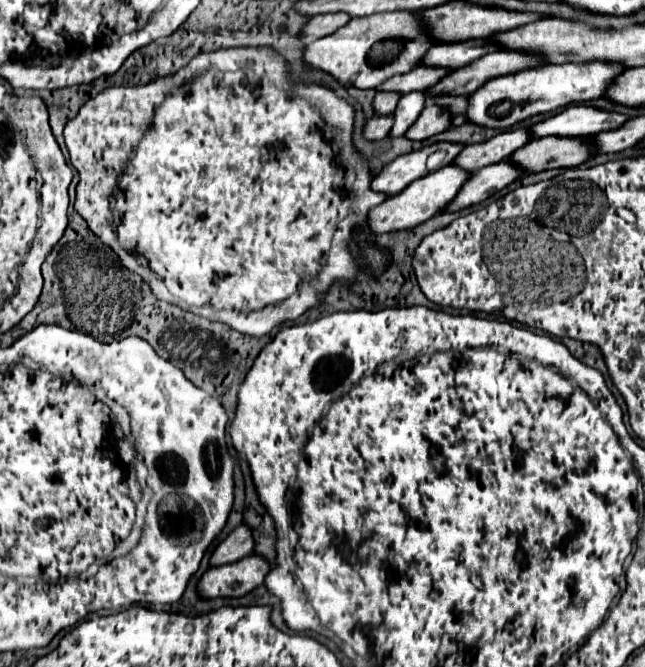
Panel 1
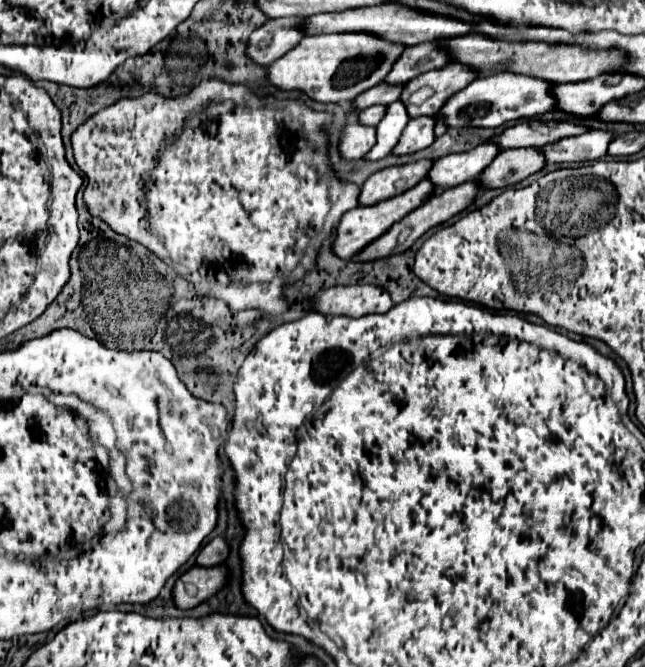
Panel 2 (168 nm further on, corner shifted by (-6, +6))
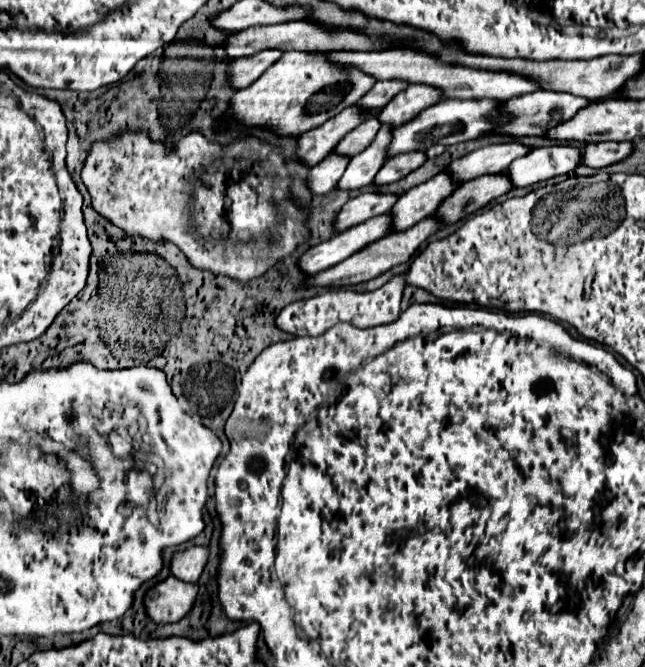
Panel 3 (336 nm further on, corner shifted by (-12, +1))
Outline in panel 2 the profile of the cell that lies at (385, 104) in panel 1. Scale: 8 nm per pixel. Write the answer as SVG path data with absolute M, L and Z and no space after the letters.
M376 104L376 106L370 106L370 108L362 110L358 122L360 122L360 124L368 124L368 126L376 126L376 124L384 118L384 114L386 114L386 106Z

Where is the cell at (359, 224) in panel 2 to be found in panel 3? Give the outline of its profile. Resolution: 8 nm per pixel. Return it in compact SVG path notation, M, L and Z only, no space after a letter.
M388 213L384 217L374 217L372 221L364 221L360 227L346 229L344 233L332 235L328 241L310 247L300 259L298 259L298 269L306 275L314 275L318 271L328 269L330 265L336 265L350 255L358 253L366 245L374 243L376 239L388 235L392 217Z

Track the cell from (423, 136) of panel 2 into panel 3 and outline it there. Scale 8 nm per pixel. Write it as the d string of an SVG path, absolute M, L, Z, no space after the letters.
M404 153L400 157L392 157L392 161L386 161L378 175L374 177L376 185L390 185L400 179L404 179L408 173L416 171L426 161L424 153Z

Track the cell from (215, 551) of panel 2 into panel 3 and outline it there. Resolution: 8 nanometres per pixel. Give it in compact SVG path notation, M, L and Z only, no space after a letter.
M188 547L184 551L176 551L172 553L172 559L168 563L170 575L186 583L196 583L196 577L200 577L206 559L208 559L208 549L204 547Z

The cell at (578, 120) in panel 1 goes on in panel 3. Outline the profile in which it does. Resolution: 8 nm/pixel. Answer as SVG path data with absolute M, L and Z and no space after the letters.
M498 143L480 147L452 161L446 167L446 173L452 177L454 183L466 183L482 175L502 173L508 167L508 163L512 163L516 157L522 157L524 153L528 153L528 147L520 143Z

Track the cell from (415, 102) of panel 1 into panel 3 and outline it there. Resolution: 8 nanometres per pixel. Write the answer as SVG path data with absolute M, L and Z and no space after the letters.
M382 125L372 145L362 153L350 157L348 167L336 185L340 191L356 191L372 183L378 169L384 165L384 145L388 143L388 129L390 125Z

